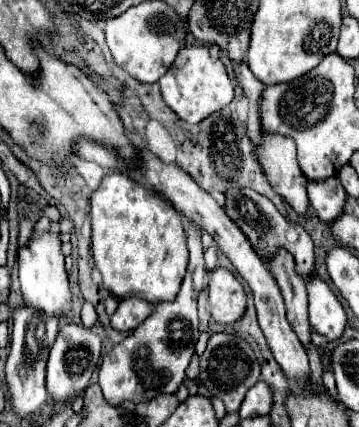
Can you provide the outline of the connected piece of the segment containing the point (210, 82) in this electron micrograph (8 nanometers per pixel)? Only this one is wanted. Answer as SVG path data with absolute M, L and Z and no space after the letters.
M184 45L170 71L158 81L166 105L186 123L200 123L210 113L224 109L234 99L234 87L226 75L220 59L212 59L208 47L204 45Z

